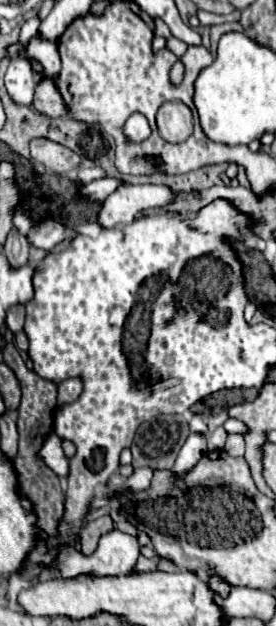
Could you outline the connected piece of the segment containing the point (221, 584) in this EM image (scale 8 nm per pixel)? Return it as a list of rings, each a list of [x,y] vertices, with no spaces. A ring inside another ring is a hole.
[[[215,575],[209,577],[209,587],[211,587],[219,597],[227,597],[227,595],[229,595],[229,589],[231,589],[229,583],[225,583],[225,581],[222,581],[222,579]]]

